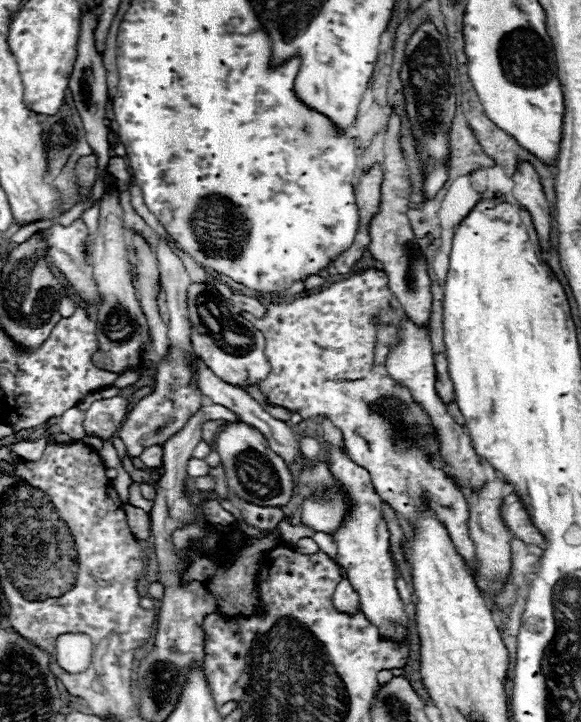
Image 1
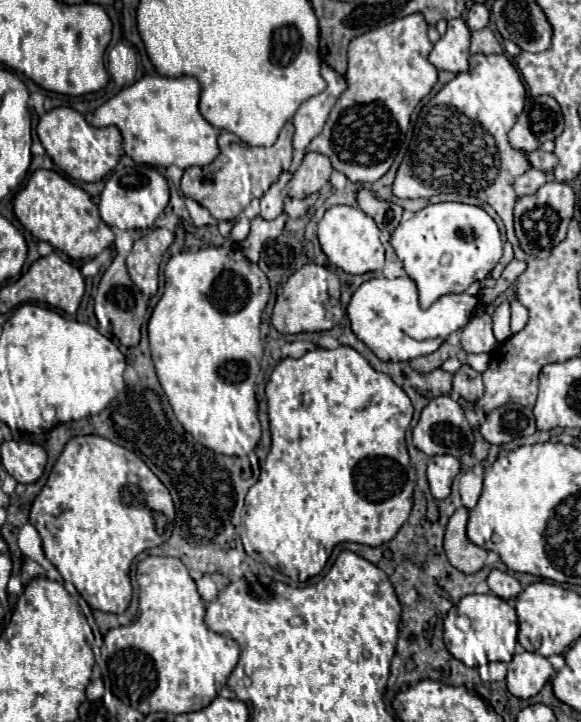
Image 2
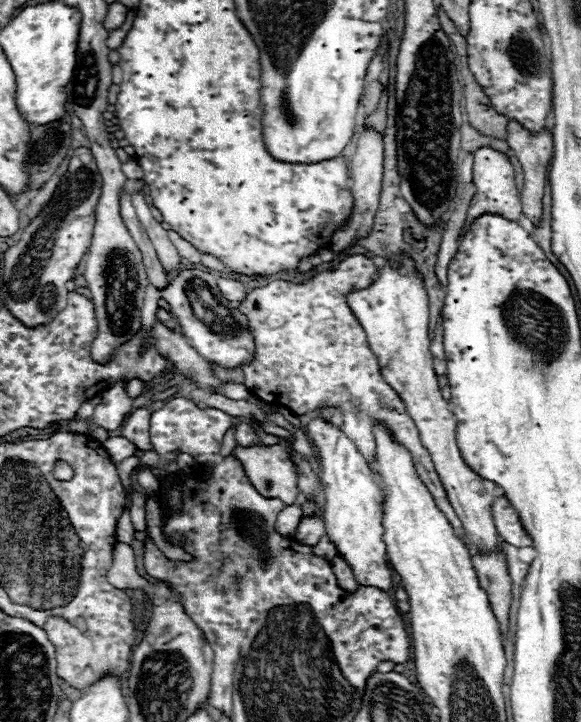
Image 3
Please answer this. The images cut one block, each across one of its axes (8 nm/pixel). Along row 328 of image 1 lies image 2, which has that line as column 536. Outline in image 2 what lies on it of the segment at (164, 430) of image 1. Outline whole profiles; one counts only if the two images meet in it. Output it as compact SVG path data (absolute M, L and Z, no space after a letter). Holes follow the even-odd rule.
M530 168L528 172L524 172L522 176L518 176L514 180L514 190L518 196L526 196L526 194L534 194L544 182L546 182L546 174L536 170L536 168Z

